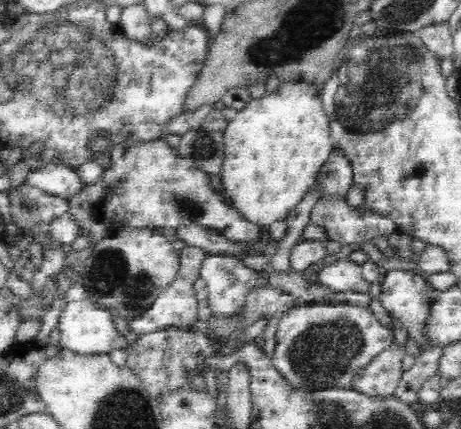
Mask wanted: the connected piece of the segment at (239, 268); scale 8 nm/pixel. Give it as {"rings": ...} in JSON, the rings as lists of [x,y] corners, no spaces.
{"rings":[[[204,251],[204,256],[200,264],[201,269],[199,270],[199,274],[202,275],[202,277],[206,279],[206,283],[208,283],[208,306],[212,308],[213,312],[218,314],[228,314],[244,306],[244,289],[250,285],[262,285],[256,271],[252,271],[252,269],[248,268],[244,260],[238,257]]]}

